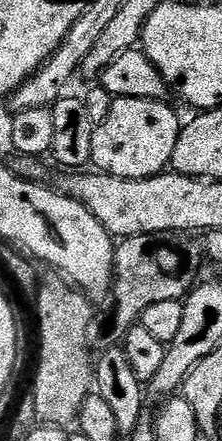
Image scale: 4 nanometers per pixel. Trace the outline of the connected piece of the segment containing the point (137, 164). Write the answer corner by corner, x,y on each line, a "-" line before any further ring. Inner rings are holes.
116,98
109,108
109,116
101,120
93,132
93,152
90,165
100,174
125,180
155,178
170,167
173,148
181,129
181,121
163,100

